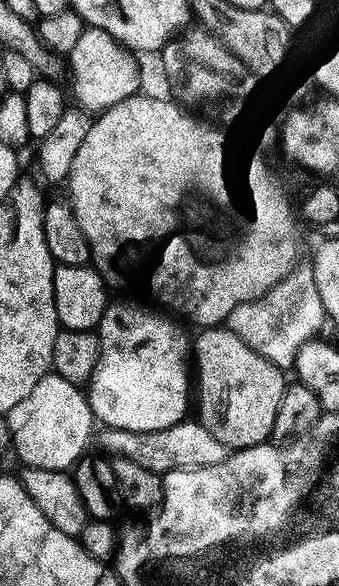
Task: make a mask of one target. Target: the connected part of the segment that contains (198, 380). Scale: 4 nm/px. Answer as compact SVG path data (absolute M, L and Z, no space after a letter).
M228 325L206 327L196 333L197 339L195 335L191 343L191 359L195 364L196 422L201 423L215 441L223 441L226 449L270 442L275 413L279 413L287 386L286 372L251 349Z

